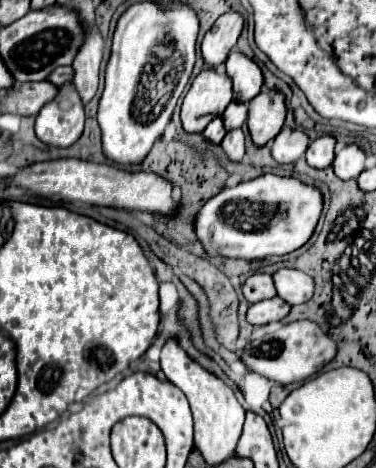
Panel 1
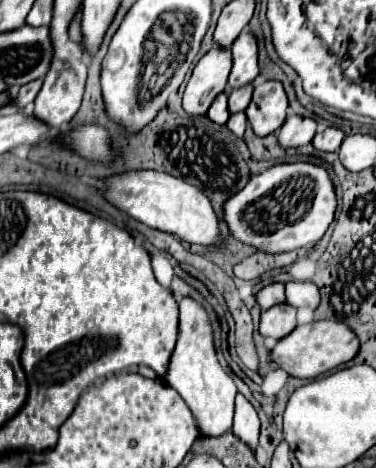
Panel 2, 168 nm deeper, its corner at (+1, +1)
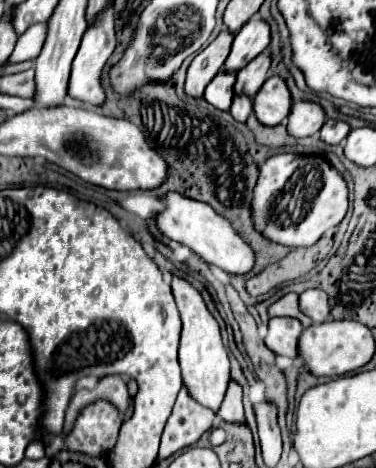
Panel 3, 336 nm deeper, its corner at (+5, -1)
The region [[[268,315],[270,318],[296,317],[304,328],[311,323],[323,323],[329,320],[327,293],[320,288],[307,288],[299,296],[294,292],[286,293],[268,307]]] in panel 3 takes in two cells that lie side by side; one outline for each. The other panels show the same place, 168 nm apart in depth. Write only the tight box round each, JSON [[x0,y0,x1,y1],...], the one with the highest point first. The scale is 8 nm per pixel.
[[298,288,329,323],[268,293,311,327]]

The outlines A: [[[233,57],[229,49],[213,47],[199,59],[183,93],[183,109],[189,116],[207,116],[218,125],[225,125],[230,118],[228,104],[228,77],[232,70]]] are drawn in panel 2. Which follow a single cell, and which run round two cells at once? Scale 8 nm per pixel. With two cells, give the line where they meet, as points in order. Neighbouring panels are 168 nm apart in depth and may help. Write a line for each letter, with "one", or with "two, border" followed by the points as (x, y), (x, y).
A: two, border (227, 91), (222, 91), (212, 101), (207, 109), (207, 115)

